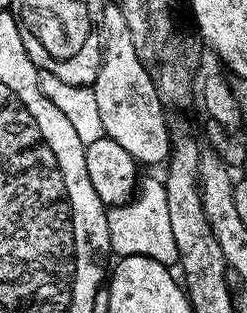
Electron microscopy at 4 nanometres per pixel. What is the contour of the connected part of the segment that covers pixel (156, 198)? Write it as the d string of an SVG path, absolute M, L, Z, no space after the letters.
M143 177L136 187L134 197L122 206L109 207L106 219L110 248L118 258L148 256L169 267L177 263L176 240L172 236L172 224L168 217L168 192L161 177Z

